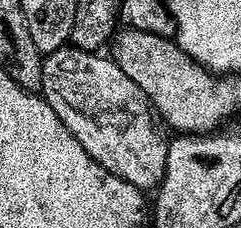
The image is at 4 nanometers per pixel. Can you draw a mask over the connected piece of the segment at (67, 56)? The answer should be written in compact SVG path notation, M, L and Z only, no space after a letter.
M64 46L55 52L49 52L43 58L43 87L41 95L47 105L61 118L61 122L85 146L85 150L109 174L117 174L125 182L129 182L137 189L158 189L165 174L167 161L168 137L159 133L160 121L156 113L147 102L147 95L117 66L114 60L103 54L82 52L74 46Z

